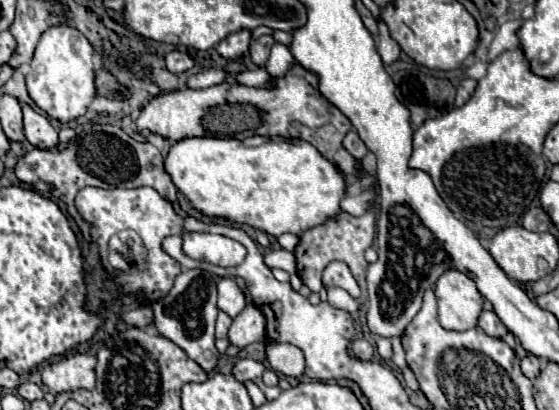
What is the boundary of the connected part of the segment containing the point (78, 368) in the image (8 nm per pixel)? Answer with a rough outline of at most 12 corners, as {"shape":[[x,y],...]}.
{"shape":[[68,354],[42,368],[56,394],[94,388],[96,358]]}

